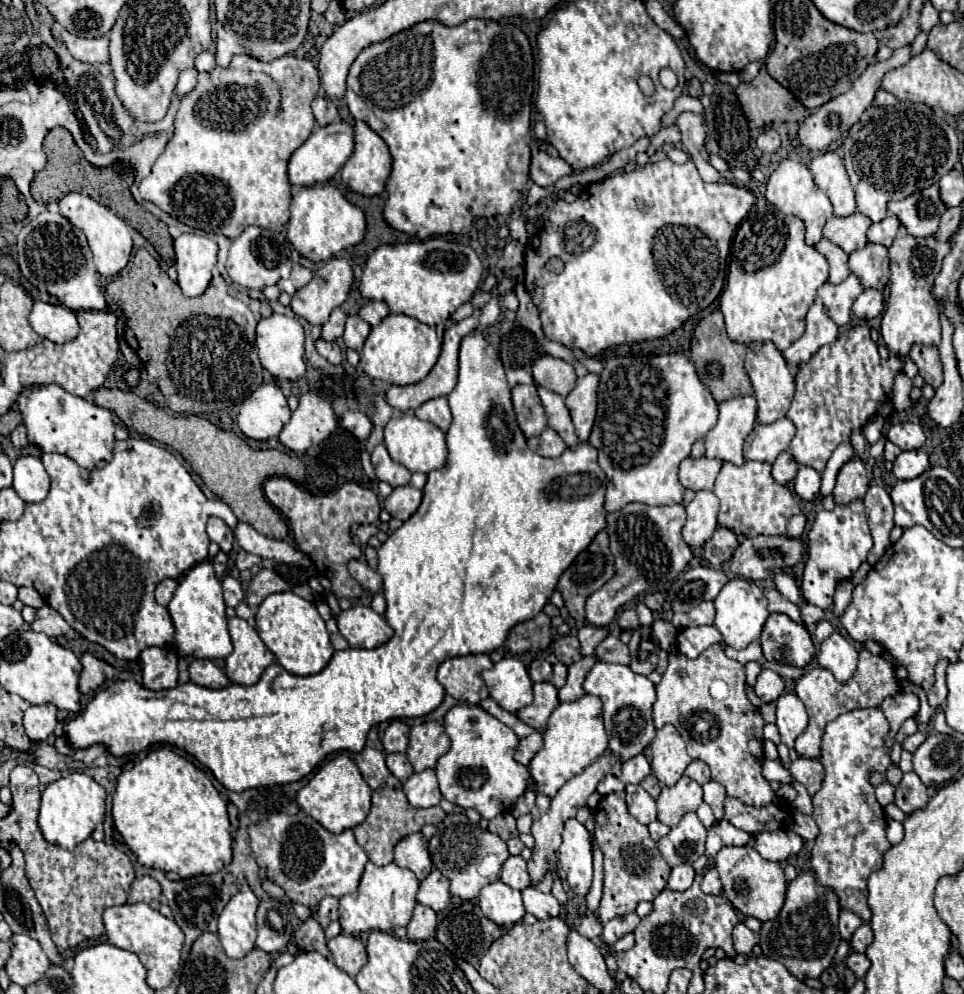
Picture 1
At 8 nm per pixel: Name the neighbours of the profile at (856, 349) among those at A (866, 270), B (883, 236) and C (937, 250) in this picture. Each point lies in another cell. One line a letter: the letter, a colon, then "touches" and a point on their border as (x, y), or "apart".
A: apart
B: apart
C: touches (897, 354)

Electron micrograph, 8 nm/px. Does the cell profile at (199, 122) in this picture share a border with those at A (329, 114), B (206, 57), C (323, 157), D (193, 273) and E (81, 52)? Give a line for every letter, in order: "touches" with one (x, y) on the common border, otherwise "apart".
A: touches (312, 111)
B: touches (207, 70)
C: touches (292, 154)
D: touches (197, 229)
E: apart

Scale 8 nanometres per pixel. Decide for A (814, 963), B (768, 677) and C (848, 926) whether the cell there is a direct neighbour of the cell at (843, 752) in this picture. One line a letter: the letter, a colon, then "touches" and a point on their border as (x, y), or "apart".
A: touches (826, 888)
B: apart
C: touches (855, 913)

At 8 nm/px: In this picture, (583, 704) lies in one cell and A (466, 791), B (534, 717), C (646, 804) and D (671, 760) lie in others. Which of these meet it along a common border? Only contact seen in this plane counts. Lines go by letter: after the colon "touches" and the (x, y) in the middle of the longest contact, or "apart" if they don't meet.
A: touches (528, 772)
B: touches (548, 718)
C: apart
D: apart

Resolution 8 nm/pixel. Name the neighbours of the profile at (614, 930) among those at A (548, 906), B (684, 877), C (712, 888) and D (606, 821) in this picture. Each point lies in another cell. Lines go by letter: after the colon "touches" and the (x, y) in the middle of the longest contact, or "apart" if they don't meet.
A: apart
B: apart
C: apart
D: touches (610, 920)

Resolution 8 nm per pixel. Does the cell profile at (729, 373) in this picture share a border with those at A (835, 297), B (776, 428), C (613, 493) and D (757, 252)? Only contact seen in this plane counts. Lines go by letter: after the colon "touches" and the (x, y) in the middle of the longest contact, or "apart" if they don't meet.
A: apart
B: apart
C: touches (700, 379)
D: touches (726, 331)

